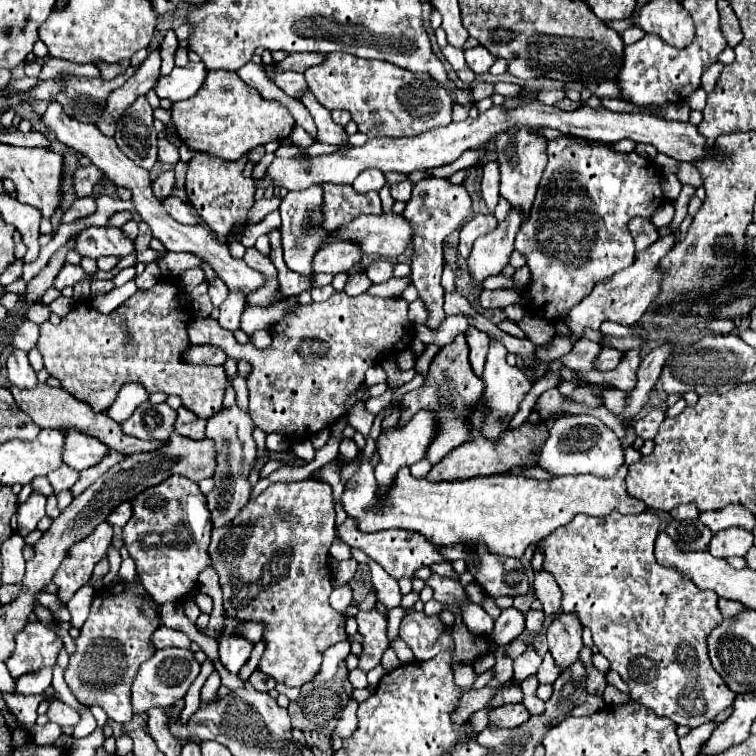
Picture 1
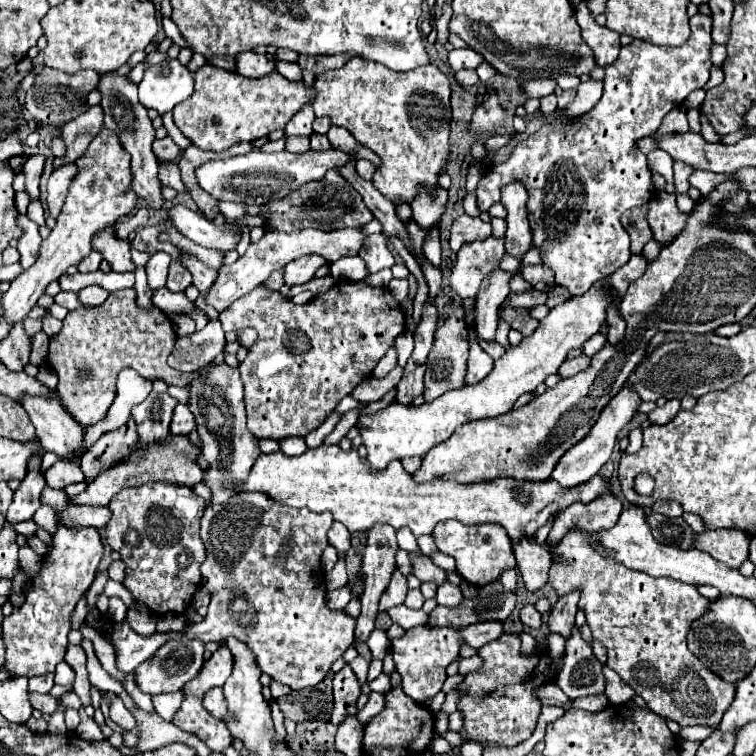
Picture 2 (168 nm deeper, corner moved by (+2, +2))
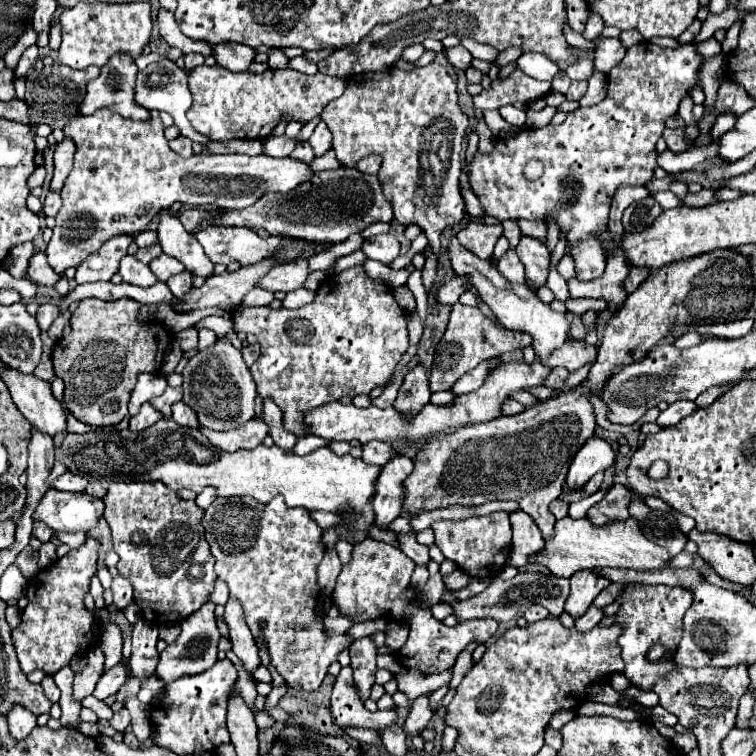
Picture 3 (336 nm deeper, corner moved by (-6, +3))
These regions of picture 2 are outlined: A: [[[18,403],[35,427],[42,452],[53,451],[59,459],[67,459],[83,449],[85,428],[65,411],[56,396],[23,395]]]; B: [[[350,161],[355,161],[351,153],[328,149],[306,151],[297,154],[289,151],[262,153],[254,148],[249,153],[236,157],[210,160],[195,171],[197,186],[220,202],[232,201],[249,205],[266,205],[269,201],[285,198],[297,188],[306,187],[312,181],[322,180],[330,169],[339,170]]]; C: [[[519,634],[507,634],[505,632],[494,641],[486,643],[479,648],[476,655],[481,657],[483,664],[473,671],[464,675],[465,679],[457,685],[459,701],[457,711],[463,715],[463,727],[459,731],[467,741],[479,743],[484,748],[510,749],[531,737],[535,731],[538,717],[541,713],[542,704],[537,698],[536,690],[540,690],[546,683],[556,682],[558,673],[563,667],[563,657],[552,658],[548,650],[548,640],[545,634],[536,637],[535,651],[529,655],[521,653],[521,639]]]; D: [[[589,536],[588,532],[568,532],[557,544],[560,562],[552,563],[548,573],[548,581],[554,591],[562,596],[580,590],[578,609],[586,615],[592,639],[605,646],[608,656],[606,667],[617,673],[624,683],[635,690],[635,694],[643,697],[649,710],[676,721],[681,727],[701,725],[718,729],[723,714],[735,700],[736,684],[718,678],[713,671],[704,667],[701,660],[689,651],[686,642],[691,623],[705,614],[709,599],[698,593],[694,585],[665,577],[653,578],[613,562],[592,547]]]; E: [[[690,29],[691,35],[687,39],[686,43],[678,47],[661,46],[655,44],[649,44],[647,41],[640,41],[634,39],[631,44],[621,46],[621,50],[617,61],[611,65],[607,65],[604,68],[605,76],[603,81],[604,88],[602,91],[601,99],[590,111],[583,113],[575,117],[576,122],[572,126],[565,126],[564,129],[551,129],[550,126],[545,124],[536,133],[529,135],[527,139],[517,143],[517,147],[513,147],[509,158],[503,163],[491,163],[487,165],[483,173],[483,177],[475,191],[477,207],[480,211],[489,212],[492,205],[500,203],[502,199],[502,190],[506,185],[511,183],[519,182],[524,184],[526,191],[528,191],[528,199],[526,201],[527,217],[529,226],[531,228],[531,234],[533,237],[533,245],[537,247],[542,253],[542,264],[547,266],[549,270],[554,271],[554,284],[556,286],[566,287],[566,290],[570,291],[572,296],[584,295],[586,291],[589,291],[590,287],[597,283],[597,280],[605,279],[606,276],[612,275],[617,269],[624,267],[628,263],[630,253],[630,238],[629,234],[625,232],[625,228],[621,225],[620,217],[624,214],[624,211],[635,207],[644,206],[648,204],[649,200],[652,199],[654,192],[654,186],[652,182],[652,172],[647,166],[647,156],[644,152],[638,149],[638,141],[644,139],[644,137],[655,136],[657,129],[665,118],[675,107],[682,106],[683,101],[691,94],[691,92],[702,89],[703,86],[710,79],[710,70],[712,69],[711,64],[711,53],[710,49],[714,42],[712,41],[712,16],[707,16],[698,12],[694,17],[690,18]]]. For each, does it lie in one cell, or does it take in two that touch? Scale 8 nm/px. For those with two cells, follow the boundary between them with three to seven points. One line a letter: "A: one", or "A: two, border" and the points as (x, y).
A: one
B: one
C: one
D: one
E: one

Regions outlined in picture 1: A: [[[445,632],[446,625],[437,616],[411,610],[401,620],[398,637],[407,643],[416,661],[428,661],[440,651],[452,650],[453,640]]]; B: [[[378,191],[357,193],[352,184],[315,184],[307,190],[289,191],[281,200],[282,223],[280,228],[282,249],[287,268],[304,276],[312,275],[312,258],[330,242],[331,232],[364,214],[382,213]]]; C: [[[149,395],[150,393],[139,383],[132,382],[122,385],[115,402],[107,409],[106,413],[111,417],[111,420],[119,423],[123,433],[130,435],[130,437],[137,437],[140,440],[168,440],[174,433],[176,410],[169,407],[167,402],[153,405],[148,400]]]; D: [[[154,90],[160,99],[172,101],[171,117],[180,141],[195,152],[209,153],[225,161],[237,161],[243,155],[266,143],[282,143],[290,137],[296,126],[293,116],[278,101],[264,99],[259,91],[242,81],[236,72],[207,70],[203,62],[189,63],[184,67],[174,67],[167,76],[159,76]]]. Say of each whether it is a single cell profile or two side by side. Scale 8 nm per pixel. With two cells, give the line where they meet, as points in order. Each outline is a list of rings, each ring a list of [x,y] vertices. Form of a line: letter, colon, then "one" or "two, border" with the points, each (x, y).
A: one
B: two, border (324, 184), (322, 186), (324, 204), (321, 210), (323, 213), (321, 224), (330, 232)
C: two, border (148, 400), (144, 400), (129, 416), (119, 423)
D: two, border (208, 70), (204, 82), (195, 94), (173, 103)

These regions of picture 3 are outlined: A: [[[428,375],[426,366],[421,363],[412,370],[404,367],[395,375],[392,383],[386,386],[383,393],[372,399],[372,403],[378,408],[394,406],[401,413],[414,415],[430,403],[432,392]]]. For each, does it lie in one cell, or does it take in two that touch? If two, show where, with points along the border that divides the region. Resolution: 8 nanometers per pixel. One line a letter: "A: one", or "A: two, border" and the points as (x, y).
A: two, border (408, 370), (400, 383), (392, 405)

